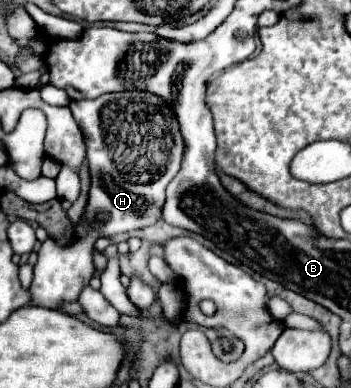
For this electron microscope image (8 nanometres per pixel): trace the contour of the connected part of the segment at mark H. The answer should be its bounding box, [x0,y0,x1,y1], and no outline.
[30,90,186,308]

